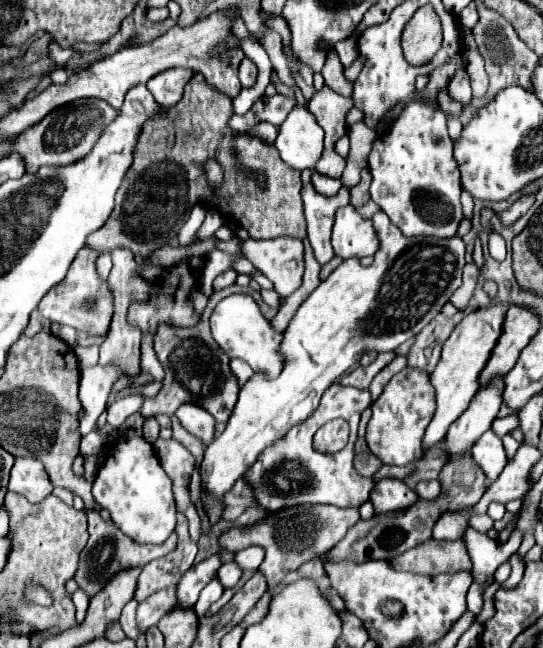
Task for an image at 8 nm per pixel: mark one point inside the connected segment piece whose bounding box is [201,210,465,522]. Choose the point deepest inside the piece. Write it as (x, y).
(356, 308)

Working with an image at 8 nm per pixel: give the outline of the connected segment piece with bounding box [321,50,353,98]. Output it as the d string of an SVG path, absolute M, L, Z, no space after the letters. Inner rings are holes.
M335 50L329 52L327 62L325 62L321 74L325 78L325 84L329 84L329 88L333 88L337 94L343 94L343 96L351 98L351 94L353 94L353 82L345 80L345 76L343 76L343 64L339 62Z

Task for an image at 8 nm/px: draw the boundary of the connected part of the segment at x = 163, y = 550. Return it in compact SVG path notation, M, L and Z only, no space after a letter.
M85 508L87 520L89 520L89 542L87 546L81 550L79 556L79 568L75 574L75 582L79 584L79 588L93 598L97 592L101 592L105 588L105 584L121 570L131 570L131 568L139 568L145 566L147 562L155 560L157 556L167 554L171 548L176 548L177 534L173 532L169 540L165 544L153 546L153 544L135 544L129 536L125 536L113 522L105 522L101 516L97 516L97 512L93 508Z

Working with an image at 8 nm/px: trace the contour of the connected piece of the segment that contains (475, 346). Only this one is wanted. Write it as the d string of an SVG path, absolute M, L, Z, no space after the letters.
M491 306L491 308L479 308L471 314L467 314L453 330L453 334L447 338L447 342L443 344L443 354L441 360L437 364L437 368L431 372L429 380L431 386L435 388L435 414L425 430L423 436L423 448L429 450L431 446L435 446L439 440L443 440L443 436L447 434L447 428L461 416L461 412L467 410L469 402L473 400L477 388L479 388L479 372L483 370L495 340L501 336L501 326L503 326L503 318L505 318L507 308L503 306Z

